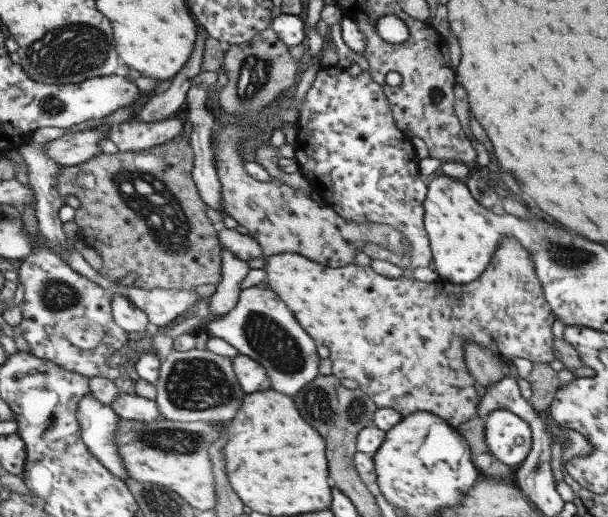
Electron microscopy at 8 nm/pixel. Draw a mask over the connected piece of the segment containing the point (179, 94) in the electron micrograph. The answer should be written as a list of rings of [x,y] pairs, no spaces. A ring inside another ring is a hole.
[[[199,29],[195,51],[187,65],[172,79],[172,87],[163,94],[149,100],[135,115],[136,119],[149,123],[155,118],[167,118],[180,113],[180,107],[186,103],[190,91],[191,79],[201,73],[201,63],[209,37],[206,30]]]

